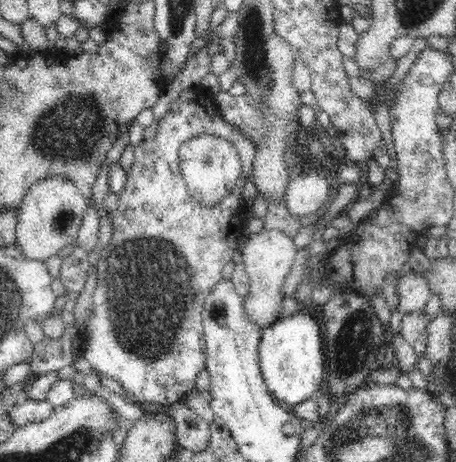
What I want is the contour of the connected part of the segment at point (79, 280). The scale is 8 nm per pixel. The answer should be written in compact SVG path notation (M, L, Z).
M76 246L72 252L63 259L60 269L62 288L71 296L82 292L88 278L88 252Z

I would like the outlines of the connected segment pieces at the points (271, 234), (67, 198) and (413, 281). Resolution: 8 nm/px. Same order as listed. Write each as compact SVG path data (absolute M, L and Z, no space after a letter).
M262 229L256 234L246 235L243 254L243 264L249 276L248 296L244 296L244 313L250 323L260 327L264 331L268 326L277 321L278 314L282 309L283 294L282 286L290 272L290 267L296 258L296 247L292 236L284 234L281 230Z
M50 176L33 184L19 207L15 228L15 244L24 258L44 263L50 256L56 256L62 248L74 245L86 210L87 199L75 184L63 176Z
M414 269L408 271L398 278L396 290L402 314L424 314L425 304L431 295L430 285L424 275Z

